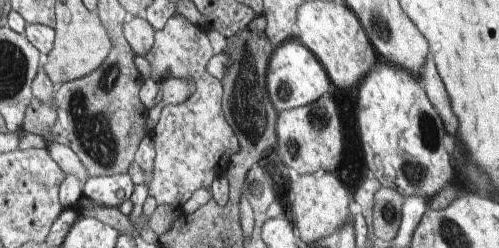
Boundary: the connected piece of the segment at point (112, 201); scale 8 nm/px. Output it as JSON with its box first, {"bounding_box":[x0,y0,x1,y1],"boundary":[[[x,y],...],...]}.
{"bounding_box":[82,174,134,208],"boundary":[[[128,174],[92,177],[84,183],[82,191],[95,204],[117,208],[131,198],[134,185]]]}

